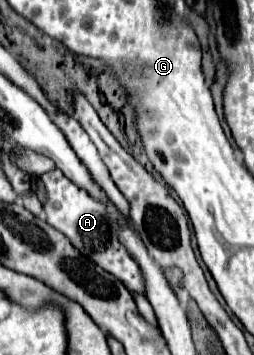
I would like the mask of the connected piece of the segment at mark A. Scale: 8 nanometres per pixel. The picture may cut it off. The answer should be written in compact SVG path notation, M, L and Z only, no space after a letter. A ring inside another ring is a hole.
M57 168L51 170L51 172L41 174L41 182L43 182L45 192L47 192L47 202L43 206L45 208L45 214L47 214L47 224L51 224L53 228L57 228L59 232L63 232L71 240L73 248L79 254L83 254L93 264L101 266L105 272L109 272L115 278L119 278L129 292L137 292L137 294L147 296L143 272L141 272L137 260L123 246L123 242L119 238L117 218L107 212L105 204L99 202L99 200L95 200L85 188L73 184ZM109 216L111 216L111 224L109 224Z

